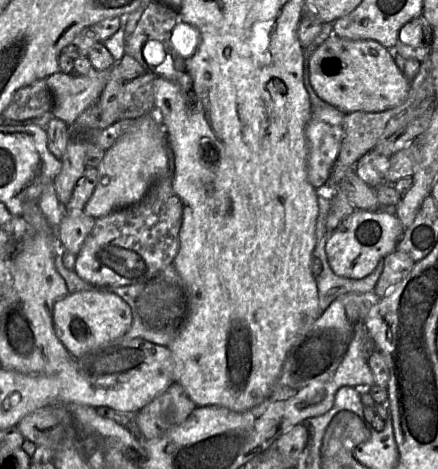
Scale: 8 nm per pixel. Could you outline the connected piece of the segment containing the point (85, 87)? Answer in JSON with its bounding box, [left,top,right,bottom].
[45,69,106,125]

